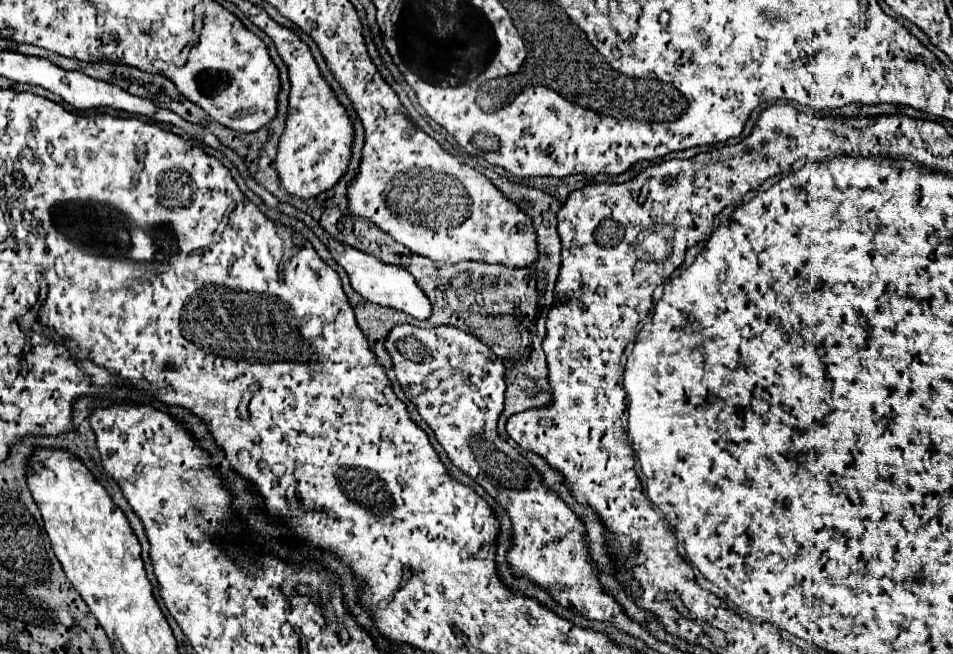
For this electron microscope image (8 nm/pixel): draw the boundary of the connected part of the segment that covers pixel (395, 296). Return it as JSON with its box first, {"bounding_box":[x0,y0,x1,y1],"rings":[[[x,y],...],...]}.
{"bounding_box":[333,245,431,319],"rings":[[[345,245],[345,253],[341,257],[333,257],[333,259],[347,271],[347,275],[351,279],[351,287],[367,301],[383,305],[383,307],[393,307],[393,309],[405,311],[407,315],[411,315],[415,319],[427,319],[431,315],[429,299],[419,289],[419,285],[415,283],[411,273],[407,273],[407,269],[403,269],[399,265],[387,265],[387,263],[375,259],[373,255],[363,253],[359,249],[353,249],[349,245]]]}

